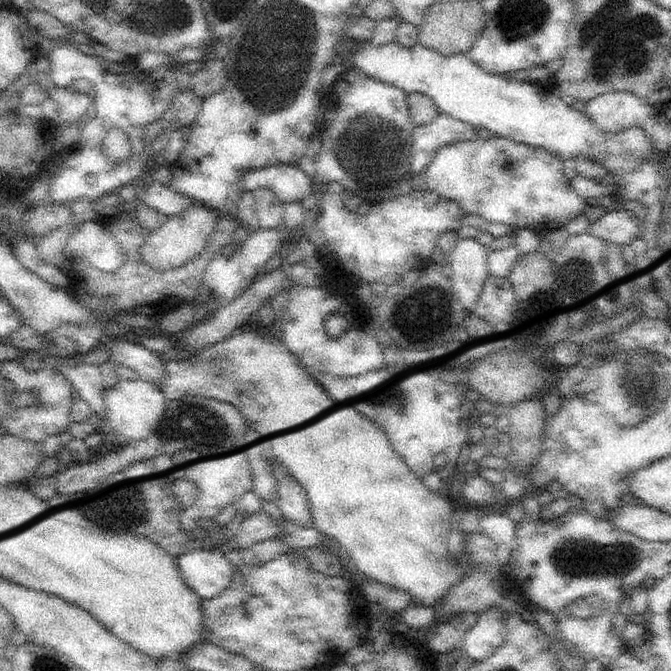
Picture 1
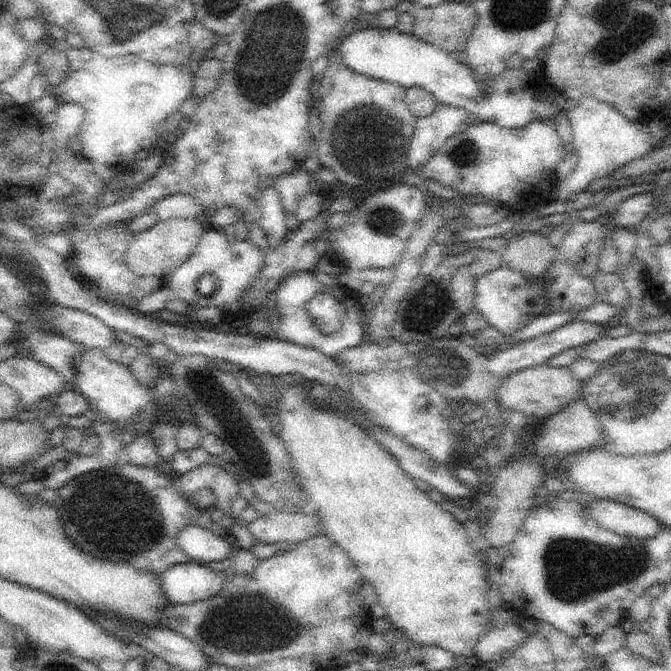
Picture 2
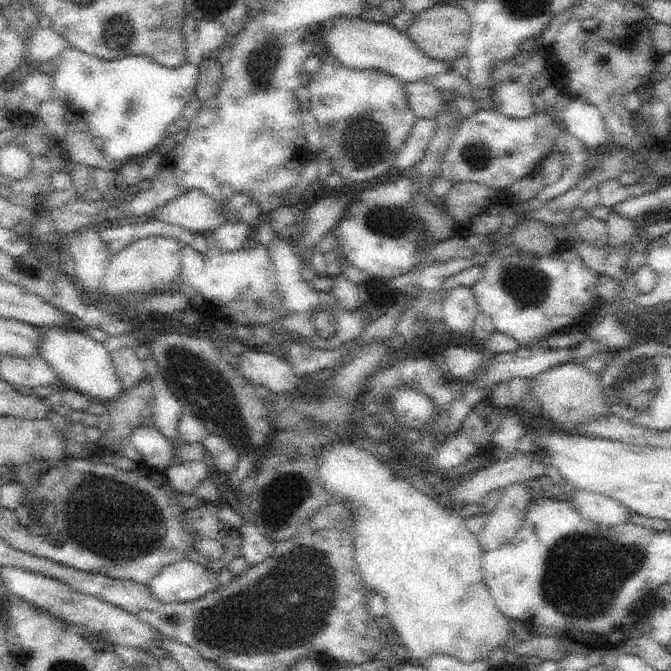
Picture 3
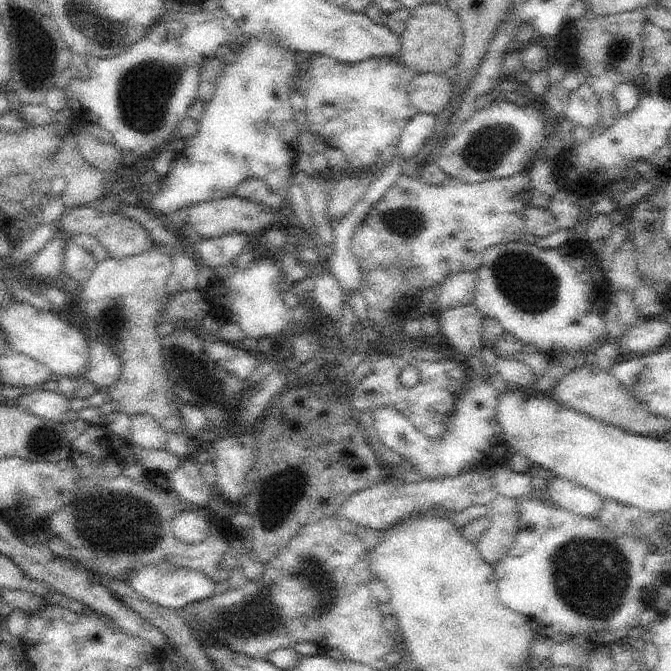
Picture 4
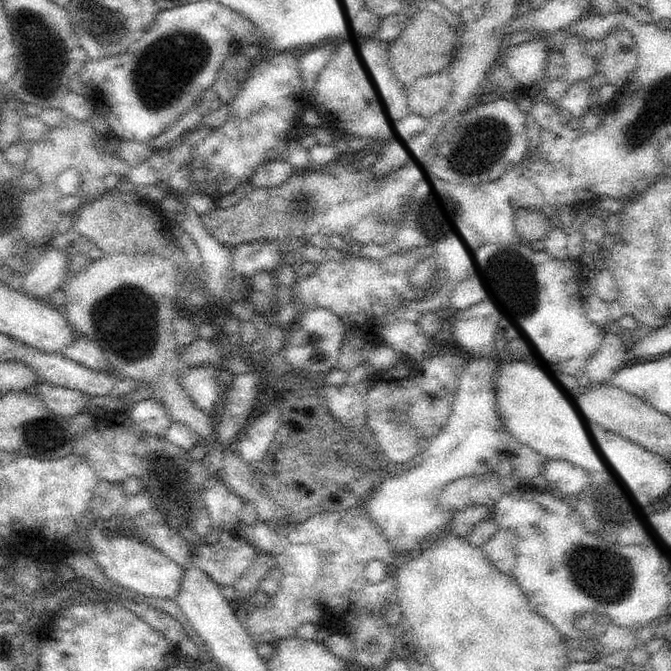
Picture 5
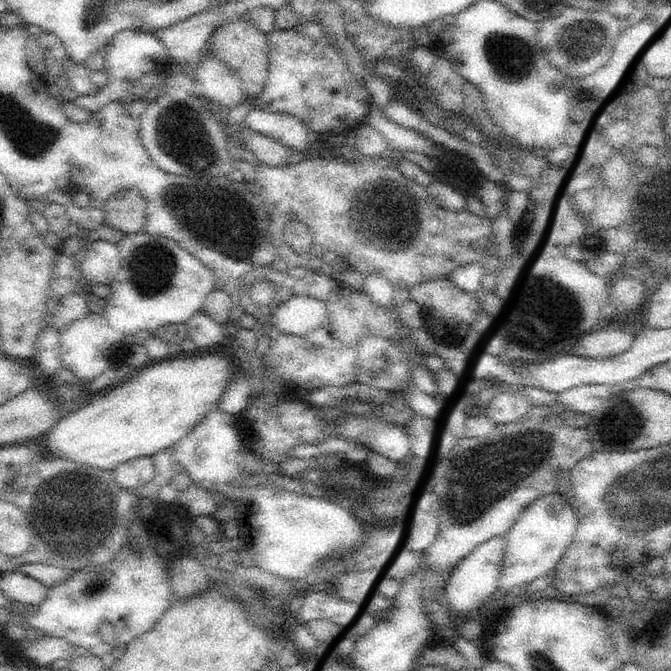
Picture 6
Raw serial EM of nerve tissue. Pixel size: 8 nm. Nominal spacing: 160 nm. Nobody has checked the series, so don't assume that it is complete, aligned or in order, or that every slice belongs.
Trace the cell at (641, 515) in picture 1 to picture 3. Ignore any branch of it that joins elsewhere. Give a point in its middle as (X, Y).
(595, 507)

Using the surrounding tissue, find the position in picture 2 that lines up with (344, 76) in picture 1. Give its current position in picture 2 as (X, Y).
(342, 71)

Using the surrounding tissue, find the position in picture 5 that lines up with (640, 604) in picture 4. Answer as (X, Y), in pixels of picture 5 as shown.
(658, 595)

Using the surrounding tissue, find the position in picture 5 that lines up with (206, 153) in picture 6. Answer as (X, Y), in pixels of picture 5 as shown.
(457, 157)

